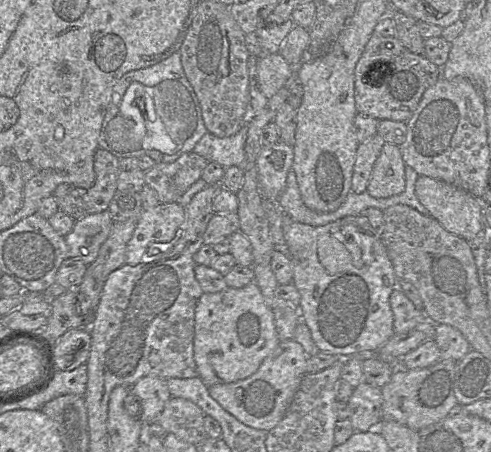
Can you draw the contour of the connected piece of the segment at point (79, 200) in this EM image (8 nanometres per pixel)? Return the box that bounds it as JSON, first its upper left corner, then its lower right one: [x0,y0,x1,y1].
[52,148,119,221]

